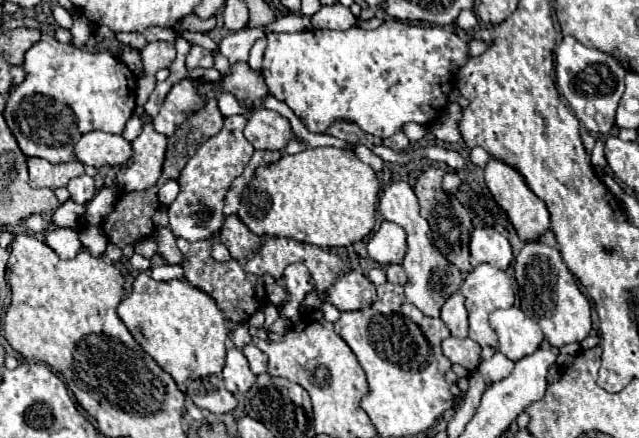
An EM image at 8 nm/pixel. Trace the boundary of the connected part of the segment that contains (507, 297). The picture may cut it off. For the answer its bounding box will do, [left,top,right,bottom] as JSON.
[461,264,515,348]

